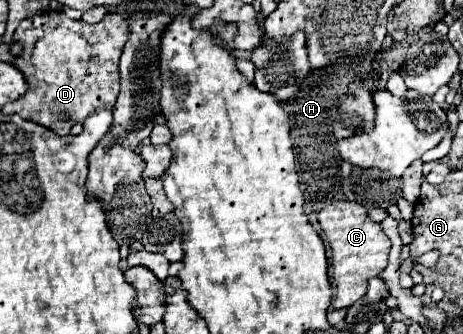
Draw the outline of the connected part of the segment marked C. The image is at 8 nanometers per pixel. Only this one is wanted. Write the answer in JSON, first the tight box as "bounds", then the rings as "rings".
{"bounds":[316,201,390,309],"rings":[[[334,201],[334,203],[326,205],[322,211],[318,211],[316,215],[318,215],[318,223],[320,223],[322,231],[326,233],[330,249],[332,249],[330,265],[332,265],[332,281],[336,287],[332,307],[346,309],[366,293],[368,279],[380,275],[380,271],[386,267],[390,239],[384,235],[380,223],[374,223],[368,219],[366,207],[360,203]]]}

